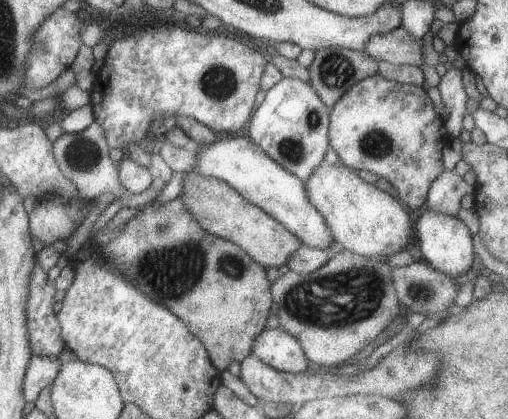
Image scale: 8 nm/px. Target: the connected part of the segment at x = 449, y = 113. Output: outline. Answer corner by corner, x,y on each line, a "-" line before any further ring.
454,68
446,70
436,87
446,110
445,128
451,139
457,138
462,129
463,117
467,114
465,101
468,98
463,89
460,73

